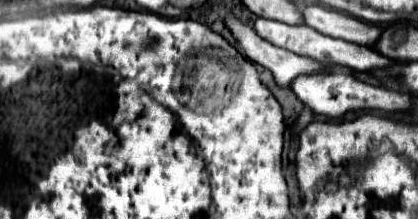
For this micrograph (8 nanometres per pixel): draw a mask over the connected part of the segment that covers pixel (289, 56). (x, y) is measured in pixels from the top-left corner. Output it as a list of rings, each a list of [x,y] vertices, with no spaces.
[[[227,18],[227,26],[235,34],[243,56],[247,56],[251,62],[261,64],[263,68],[271,70],[275,82],[283,88],[291,88],[289,82],[293,82],[293,78],[297,78],[297,74],[313,74],[313,70],[317,70],[317,66],[321,66],[319,62],[315,62],[311,58],[297,56],[289,50],[269,44],[267,40],[259,38],[253,28],[239,22],[237,18]]]

